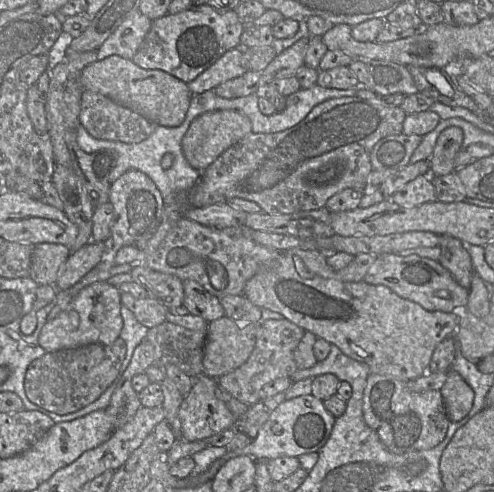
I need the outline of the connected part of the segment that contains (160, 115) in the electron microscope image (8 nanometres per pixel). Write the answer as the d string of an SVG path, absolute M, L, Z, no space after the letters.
M111 55L86 66L80 75L84 90L102 94L159 126L177 127L184 121L192 93L187 83L157 69L143 69L132 60Z

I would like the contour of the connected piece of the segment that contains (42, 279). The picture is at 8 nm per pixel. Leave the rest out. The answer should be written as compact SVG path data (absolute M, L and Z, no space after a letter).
M36 244L31 255L30 277L38 285L55 285L69 255L70 248L65 245Z

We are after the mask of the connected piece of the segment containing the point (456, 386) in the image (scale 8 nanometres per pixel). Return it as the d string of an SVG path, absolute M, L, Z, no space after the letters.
M453 369L447 371L447 379L440 389L450 422L458 422L471 410L474 400L472 388Z

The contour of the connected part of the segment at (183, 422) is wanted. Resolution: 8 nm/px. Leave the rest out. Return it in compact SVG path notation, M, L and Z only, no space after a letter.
M202 375L179 408L180 436L186 441L208 440L211 436L235 427L235 417L216 395L217 379Z

